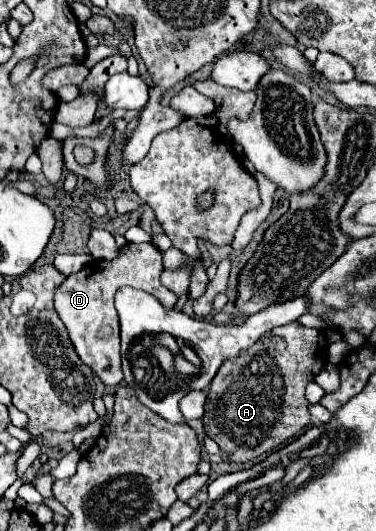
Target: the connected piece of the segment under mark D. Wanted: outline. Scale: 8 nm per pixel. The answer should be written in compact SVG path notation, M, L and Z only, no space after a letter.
M127 243L125 247L119 249L117 259L87 263L81 271L69 275L57 287L57 293L53 297L57 315L61 317L65 329L69 331L69 339L77 349L81 361L89 365L105 385L119 385L123 381L121 355L119 355L119 319L113 305L113 297L121 287L135 287L157 297L161 305L165 305L167 309L173 307L177 295L161 285L159 281L161 269L163 269L161 253L155 245Z

